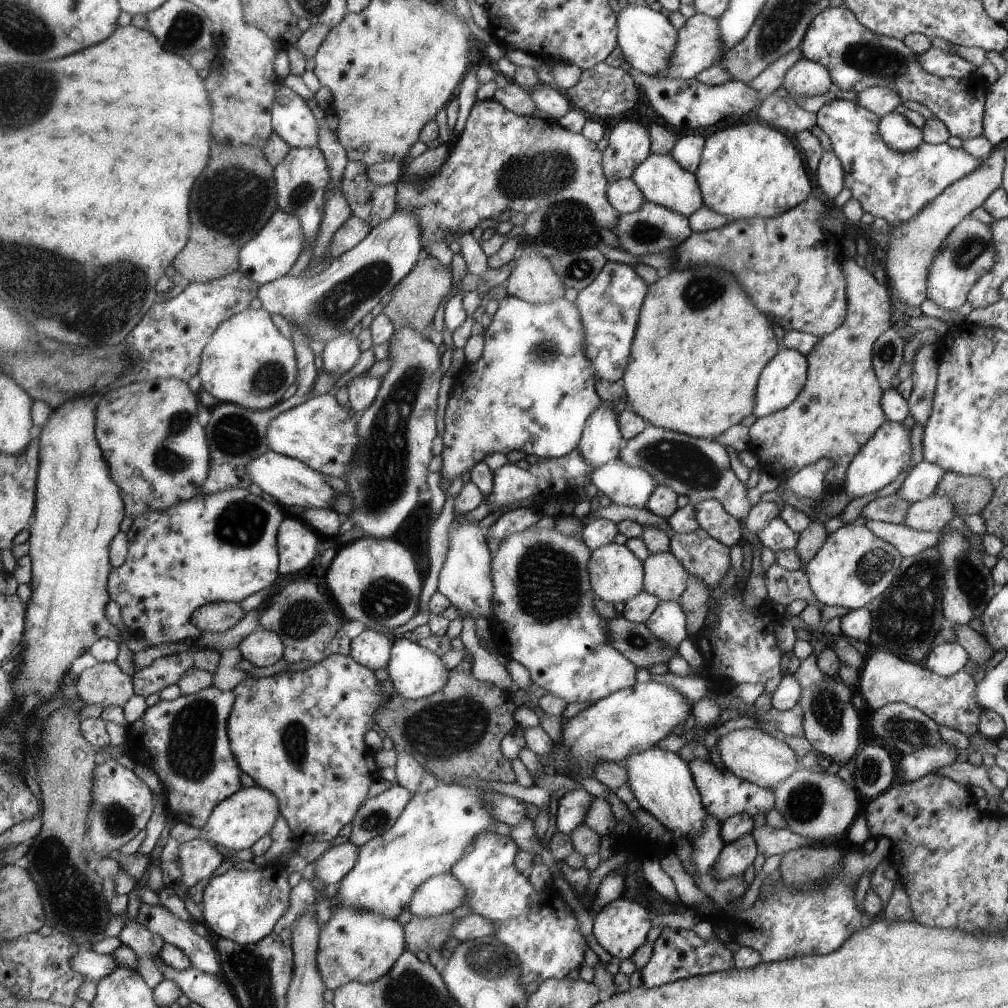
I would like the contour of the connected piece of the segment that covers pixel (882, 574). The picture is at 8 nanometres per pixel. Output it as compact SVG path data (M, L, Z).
M846 523L827 535L817 554L802 570L811 592L822 605L855 610L867 606L890 586L897 578L902 558L894 546L877 538L867 527Z

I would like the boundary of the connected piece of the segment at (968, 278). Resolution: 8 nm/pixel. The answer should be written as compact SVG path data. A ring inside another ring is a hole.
M975 213L963 217L943 240L943 247L930 262L926 276L927 299L943 310L958 310L964 298L978 278L990 271L994 263L994 246L990 228L978 220Z

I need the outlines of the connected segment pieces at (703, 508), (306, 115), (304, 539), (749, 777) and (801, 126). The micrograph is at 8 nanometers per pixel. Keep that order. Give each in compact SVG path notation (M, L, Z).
M715 499L696 502L694 513L699 528L703 529L713 540L719 541L727 548L740 544L740 522L733 518Z
M285 85L277 90L272 108L274 130L292 147L315 147L318 123L307 107L307 101Z
M289 515L282 522L278 534L280 552L279 572L289 576L303 570L307 562L315 556L317 536L300 516Z
M737 729L720 737L715 743L724 768L735 773L741 780L765 787L775 788L777 784L797 770L797 758L784 742L775 740L759 729Z
M769 95L763 99L761 106L756 110L759 123L795 134L799 131L807 131L816 124L816 115L803 110L788 95L780 98Z

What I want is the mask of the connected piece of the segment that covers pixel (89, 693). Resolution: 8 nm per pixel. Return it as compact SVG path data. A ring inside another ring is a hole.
M115 661L86 668L76 682L76 692L84 704L122 707L133 695L133 678Z

